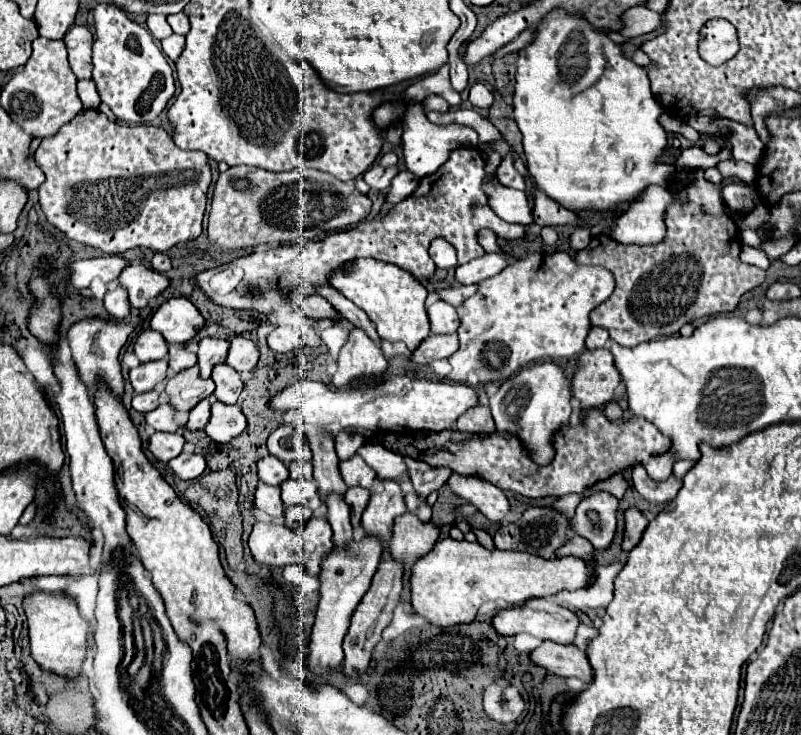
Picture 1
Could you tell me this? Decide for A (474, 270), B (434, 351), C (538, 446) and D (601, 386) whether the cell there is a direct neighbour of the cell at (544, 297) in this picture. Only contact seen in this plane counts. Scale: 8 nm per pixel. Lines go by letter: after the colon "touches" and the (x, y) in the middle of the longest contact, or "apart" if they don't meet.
A: touches (493, 275)
B: touches (458, 345)
C: touches (531, 363)
D: touches (579, 354)

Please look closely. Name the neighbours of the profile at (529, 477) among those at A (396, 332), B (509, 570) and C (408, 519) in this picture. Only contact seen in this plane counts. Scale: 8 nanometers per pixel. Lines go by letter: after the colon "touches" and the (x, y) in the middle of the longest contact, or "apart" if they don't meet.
A: apart
B: apart
C: apart

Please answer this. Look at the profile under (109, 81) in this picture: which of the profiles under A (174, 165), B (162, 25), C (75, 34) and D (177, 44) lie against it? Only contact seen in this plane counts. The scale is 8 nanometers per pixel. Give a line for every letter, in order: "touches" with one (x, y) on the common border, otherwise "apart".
A: touches (133, 123)
B: touches (151, 33)
C: touches (91, 55)
D: touches (162, 51)

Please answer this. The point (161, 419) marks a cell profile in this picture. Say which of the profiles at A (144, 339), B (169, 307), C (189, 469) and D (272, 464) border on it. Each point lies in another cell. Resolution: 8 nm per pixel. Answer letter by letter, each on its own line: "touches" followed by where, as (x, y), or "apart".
A: apart
B: apart
C: apart
D: apart

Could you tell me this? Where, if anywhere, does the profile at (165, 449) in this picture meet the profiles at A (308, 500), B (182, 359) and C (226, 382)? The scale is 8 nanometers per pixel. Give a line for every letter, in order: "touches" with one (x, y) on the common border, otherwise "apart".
A: apart
B: apart
C: apart

